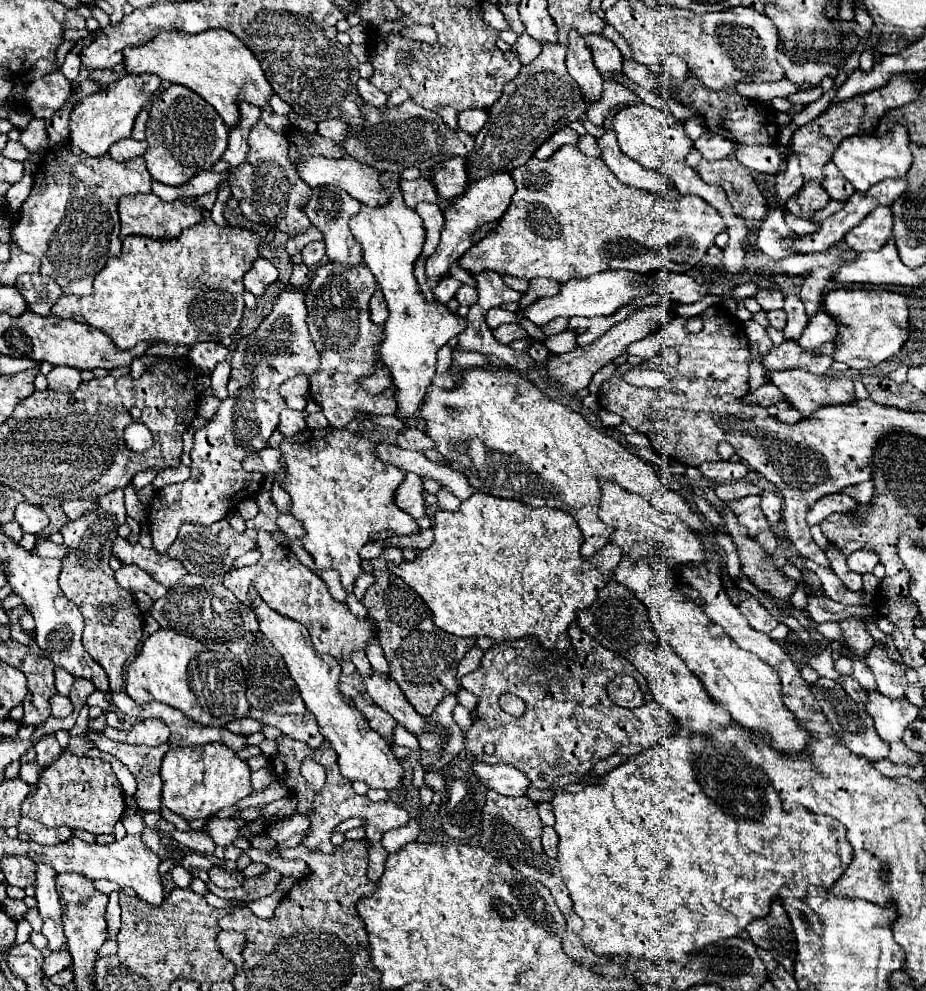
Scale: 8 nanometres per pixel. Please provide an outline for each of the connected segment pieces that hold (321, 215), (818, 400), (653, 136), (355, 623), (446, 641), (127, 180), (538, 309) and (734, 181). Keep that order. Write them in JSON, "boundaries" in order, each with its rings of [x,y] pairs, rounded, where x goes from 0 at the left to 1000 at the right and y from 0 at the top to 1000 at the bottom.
{"boundaries":[[[[346,189],[346,191],[337,191],[337,201],[333,203],[333,207],[328,209],[328,215],[333,217],[335,225],[341,227],[348,235],[350,235],[350,245],[352,245],[352,257],[356,263],[365,263],[374,269],[384,269],[391,261],[389,255],[389,245],[380,239],[378,231],[376,231],[376,223],[389,213],[389,203],[376,199],[376,195],[371,195],[369,191],[363,189]]],[[[847,372],[842,376],[829,376],[829,380],[866,421],[877,419],[890,409],[920,407],[924,403],[920,382],[916,380],[881,380],[873,372]]],[[[698,104],[676,106],[674,110],[670,110],[661,120],[661,130],[667,138],[672,154],[700,171],[711,171],[717,160],[737,162],[747,150],[747,142],[743,140],[739,126],[732,120],[728,120],[724,112],[708,110]]],[[[279,536],[276,548],[283,562],[274,570],[259,572],[253,578],[244,580],[240,586],[242,592],[246,592],[268,613],[272,613],[270,592],[274,592],[274,596],[287,610],[292,610],[294,617],[302,619],[305,623],[317,625],[333,635],[341,657],[354,659],[365,667],[378,667],[380,657],[395,655],[395,649],[404,641],[402,625],[387,627],[374,610],[361,606],[346,580],[328,572],[313,554],[298,550],[289,536]]],[[[417,552],[410,562],[402,564],[404,588],[393,600],[393,613],[406,625],[408,643],[421,671],[421,683],[430,689],[443,711],[454,721],[464,721],[477,703],[495,697],[492,671],[514,651],[512,643],[492,643],[471,633],[467,617],[434,584],[423,580],[417,572],[419,566],[434,566],[434,554]]],[[[76,144],[54,150],[39,175],[35,195],[22,209],[22,223],[13,231],[13,243],[26,253],[43,261],[43,275],[54,277],[67,292],[67,298],[95,298],[99,296],[99,284],[112,271],[117,259],[130,257],[130,223],[127,223],[127,201],[138,195],[162,195],[164,179],[158,171],[156,158],[147,158],[134,164],[123,162],[117,154],[108,158],[95,158],[89,150]]],[[[650,273],[639,280],[626,282],[626,284],[613,284],[605,290],[605,296],[600,300],[581,302],[575,308],[559,312],[557,318],[575,324],[579,330],[585,330],[594,326],[600,320],[644,320],[644,318],[661,318],[665,316],[674,306],[683,304],[685,300],[700,300],[704,296],[704,290],[700,286],[700,277],[683,275],[683,273]]],[[[793,158],[773,161],[773,164],[756,162],[752,169],[754,177],[769,187],[778,187],[797,219],[801,221],[823,221],[823,211],[827,201],[823,199],[816,181],[810,171],[803,171]]]]}

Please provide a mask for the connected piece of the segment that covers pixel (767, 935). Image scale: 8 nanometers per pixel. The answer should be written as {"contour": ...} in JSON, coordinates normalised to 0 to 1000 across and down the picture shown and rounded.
{"contour":[[[816,927],[806,933],[806,939],[814,954],[825,956],[836,964],[836,968],[851,980],[857,980],[860,968],[860,946],[857,939],[842,933],[827,935],[827,927]]]}

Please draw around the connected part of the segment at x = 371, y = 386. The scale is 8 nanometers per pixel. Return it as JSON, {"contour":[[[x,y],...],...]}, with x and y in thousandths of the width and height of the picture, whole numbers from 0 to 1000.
{"contour":[[[408,366],[408,374],[406,378],[402,380],[395,380],[393,384],[389,384],[393,388],[393,393],[397,393],[397,397],[413,397],[419,388],[421,388],[421,376],[419,376],[419,370],[413,366]]]}

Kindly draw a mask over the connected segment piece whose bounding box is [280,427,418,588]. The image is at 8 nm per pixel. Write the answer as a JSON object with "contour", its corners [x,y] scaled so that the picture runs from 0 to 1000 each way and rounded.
{"contour":[[[352,431],[352,433],[328,433],[328,435],[324,435],[324,437],[315,439],[315,441],[309,441],[309,443],[302,447],[302,457],[305,457],[305,461],[309,463],[309,469],[311,469],[309,481],[302,485],[302,491],[313,499],[313,506],[315,506],[315,508],[313,508],[313,518],[326,528],[326,532],[328,532],[328,536],[330,536],[330,540],[328,540],[324,546],[328,548],[328,554],[330,554],[333,558],[337,558],[337,562],[339,562],[343,574],[354,574],[354,572],[359,572],[359,574],[365,574],[365,576],[367,576],[367,586],[369,586],[371,593],[382,590],[382,586],[384,586],[387,580],[391,578],[391,574],[389,574],[389,566],[391,566],[391,564],[389,564],[389,560],[387,560],[387,554],[391,554],[395,548],[400,548],[402,538],[415,536],[415,534],[423,534],[423,536],[428,536],[428,540],[445,540],[445,538],[451,538],[449,526],[447,526],[441,518],[436,518],[434,514],[430,514],[430,512],[425,510],[425,495],[428,495],[430,489],[434,487],[436,475],[434,475],[434,473],[428,473],[425,469],[413,467],[413,465],[404,459],[402,453],[404,453],[406,445],[410,443],[410,441],[406,441],[406,437],[410,437],[410,435],[404,435],[404,437],[395,439],[395,441],[387,441],[387,439],[378,437],[378,435],[361,433],[361,431]]]}

